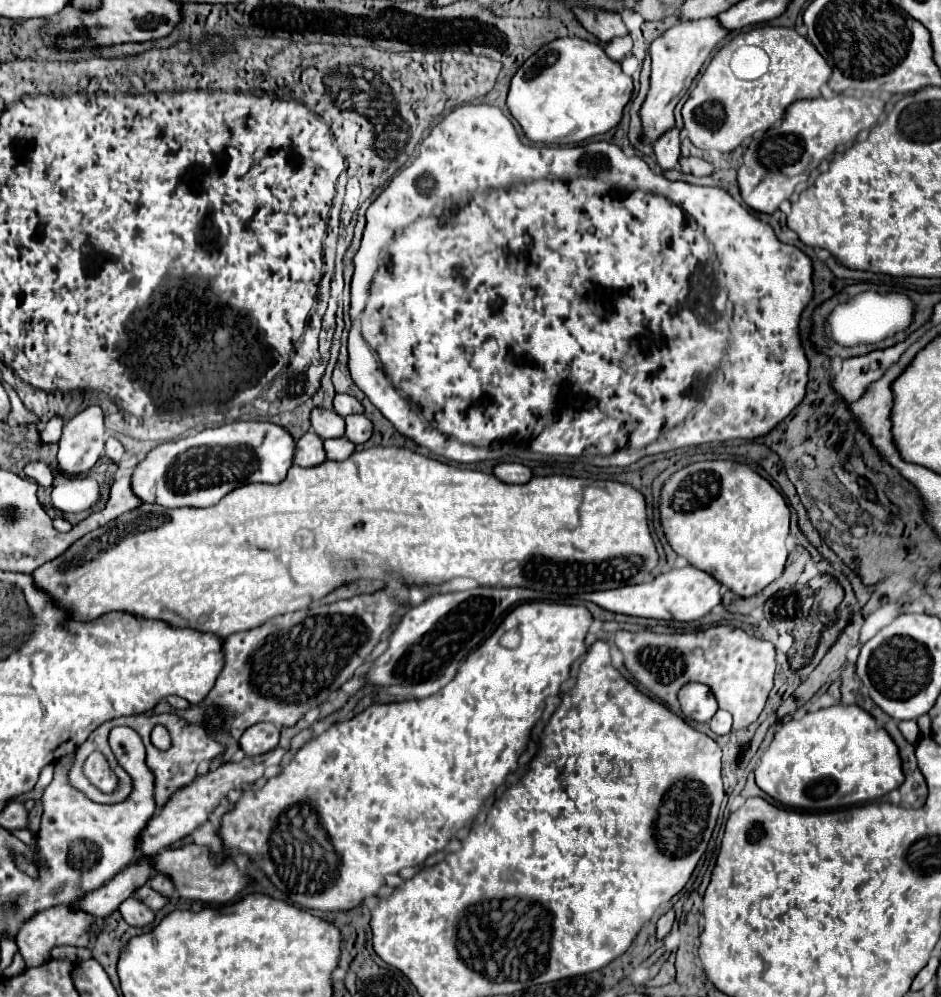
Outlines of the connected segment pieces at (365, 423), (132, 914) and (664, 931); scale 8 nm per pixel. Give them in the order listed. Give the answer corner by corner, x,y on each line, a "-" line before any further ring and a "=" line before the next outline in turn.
353,414
353,416
347,416
345,418
347,422
347,440
351,440
353,444
365,444
369,438
371,438
371,422
363,416
363,414
=
131,896
127,898
121,906
119,906
119,912
123,916
123,920
131,926
145,926
153,920
153,912
143,906
143,902
137,898
137,896
=
669,910
667,914
663,914
661,918
659,918
659,922
657,922
657,940
663,940
667,934
669,934
669,930
671,930
671,926
673,926
673,920
675,920
675,912
673,910

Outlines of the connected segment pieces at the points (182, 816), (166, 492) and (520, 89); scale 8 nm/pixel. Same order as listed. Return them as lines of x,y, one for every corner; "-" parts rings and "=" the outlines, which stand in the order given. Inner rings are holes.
277,746
275,750
263,754
263,756
253,756
253,758
243,758
241,762
233,764
233,762
225,762
221,764
219,768
207,772
205,776
197,778
191,786
185,786
183,790
177,790
173,794
173,798
165,804
165,808
155,814
151,818
151,822
147,824
147,830
143,832
143,838
141,838
141,854
143,856
153,856
161,850
165,850
167,846
171,846
173,842
189,836
193,830
197,830
199,826
203,826
209,818
209,814
213,814
213,810
221,804
221,800
227,798
227,794
235,788
241,788
243,784
253,784
257,782
259,778
263,778
263,768
267,766
277,766
283,758
283,754
287,752
289,748
281,748
-
273,758
273,762
269,760
=
231,422
155,446
145,460
135,466
131,490
143,504
205,508
217,504
225,494
243,484
283,482
293,466
293,458
295,440
283,426
271,422
=
559,38
547,46
543,46
537,54
533,54
513,76
507,106
511,116
521,124
525,136
531,142
541,144
581,144
591,136
605,134
621,122
623,108
629,102
633,92
633,82
627,74
623,74
621,66
607,58
601,46
591,44
581,38

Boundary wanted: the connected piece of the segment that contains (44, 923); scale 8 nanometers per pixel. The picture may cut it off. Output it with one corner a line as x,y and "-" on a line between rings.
55,906
47,912
35,914
35,918
27,920
27,926
21,926
21,932
17,936
17,946
27,962
27,968
43,966
49,960
49,950
59,944
71,944
71,946
85,946
83,942
83,930
87,930
87,922
93,922
95,918
85,914
75,914
75,910
67,910
67,906

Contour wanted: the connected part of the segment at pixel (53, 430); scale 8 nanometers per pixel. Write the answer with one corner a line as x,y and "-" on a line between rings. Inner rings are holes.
51,418
51,420
45,424
45,430
43,430
43,434
41,434
41,442
43,442
43,444
57,444
59,438
61,438
61,428
63,428
61,418

